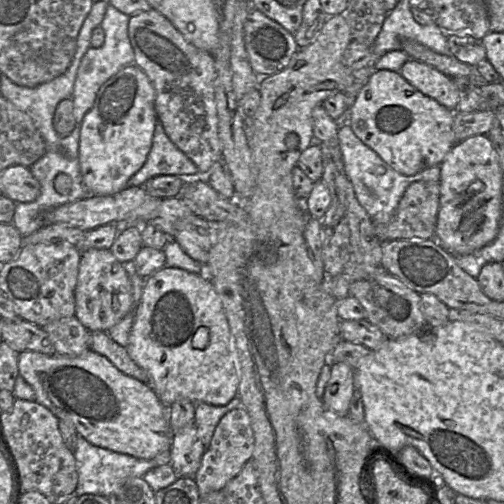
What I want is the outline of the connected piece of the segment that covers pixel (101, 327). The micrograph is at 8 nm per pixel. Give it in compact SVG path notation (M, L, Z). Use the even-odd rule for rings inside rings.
M89 249L81 252L74 296L75 316L90 332L107 332L133 310L131 281L122 263L110 249Z

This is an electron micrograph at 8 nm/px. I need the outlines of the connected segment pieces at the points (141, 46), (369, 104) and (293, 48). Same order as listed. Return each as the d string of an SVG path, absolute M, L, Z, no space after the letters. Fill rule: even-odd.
M150 10L130 16L128 36L140 67L155 90L155 111L169 139L205 174L222 159L214 95L216 69L211 53L188 42L160 12Z
M374 69L365 84L352 99L349 125L355 135L374 150L391 168L411 176L425 168L439 166L454 146L454 111L413 87L399 71Z
M255 8L244 22L244 41L250 65L259 77L284 69L298 50L294 34Z

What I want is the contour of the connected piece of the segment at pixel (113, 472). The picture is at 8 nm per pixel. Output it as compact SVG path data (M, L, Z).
M78 434L74 450L78 471L78 484L75 494L77 497L84 494L98 494L113 499L117 489L127 478L143 477L148 470L170 463L169 453L160 453L149 460L140 459L93 445Z

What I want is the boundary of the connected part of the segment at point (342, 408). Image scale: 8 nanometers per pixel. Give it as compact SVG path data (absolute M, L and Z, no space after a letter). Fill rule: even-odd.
M332 362L331 375L322 398L324 407L338 416L348 416L353 393L353 367L344 362Z

